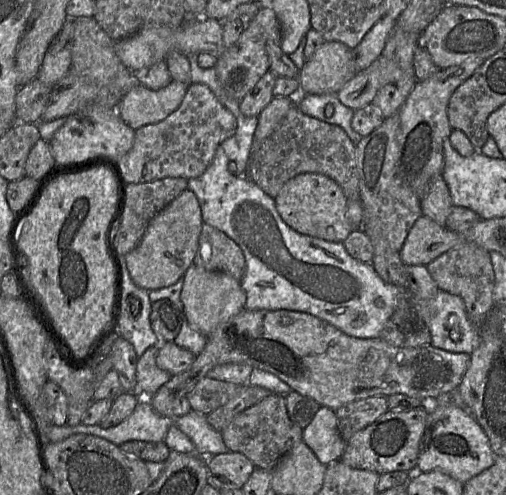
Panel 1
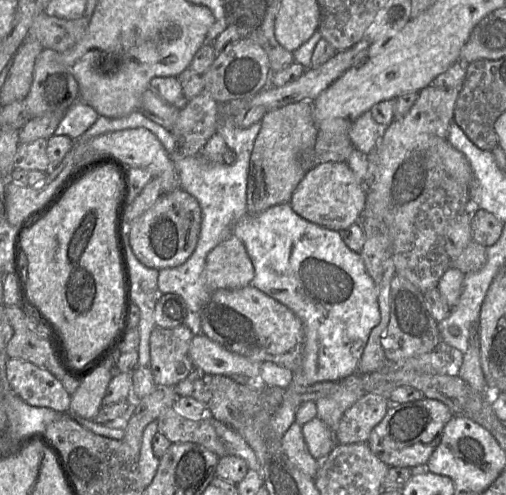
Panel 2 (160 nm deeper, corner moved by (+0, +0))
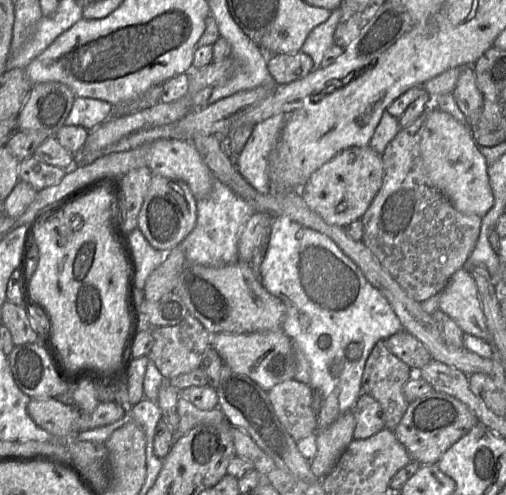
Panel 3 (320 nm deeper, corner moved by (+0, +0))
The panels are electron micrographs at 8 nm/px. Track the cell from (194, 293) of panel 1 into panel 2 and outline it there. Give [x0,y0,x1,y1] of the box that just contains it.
[204,234,254,292]

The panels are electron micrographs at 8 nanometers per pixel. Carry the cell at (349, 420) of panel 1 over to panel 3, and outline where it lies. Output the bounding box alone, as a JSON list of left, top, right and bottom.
[353,393,385,439]

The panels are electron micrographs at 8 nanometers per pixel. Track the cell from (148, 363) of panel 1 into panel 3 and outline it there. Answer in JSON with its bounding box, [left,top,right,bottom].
[149,315,211,379]

